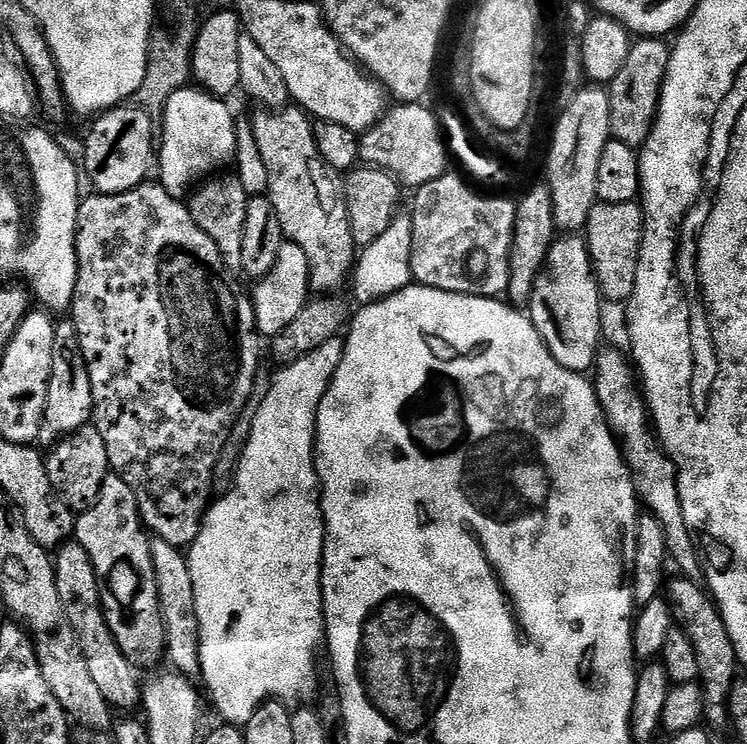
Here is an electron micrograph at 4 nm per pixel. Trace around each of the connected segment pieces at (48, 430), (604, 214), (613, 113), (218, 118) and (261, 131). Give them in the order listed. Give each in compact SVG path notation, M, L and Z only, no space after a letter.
M70 318L57 323L54 334L54 358L52 373L46 390L46 410L40 427L39 443L44 446L57 444L70 434L92 423L94 410L94 390L90 386L90 370L86 358L82 358L82 346L78 342L78 330Z
M597 202L590 210L590 218L586 225L586 241L597 286L605 301L627 302L632 299L634 282L638 278L638 262L643 237L644 209L639 203L602 204Z
M637 39L626 58L626 66L622 66L622 70L618 70L618 78L614 78L607 89L611 135L615 139L626 142L626 146L639 150L650 138L652 127L656 125L656 115L660 109L660 95L671 53L667 39Z
M198 86L179 88L167 100L162 117L162 148L158 150L158 182L171 197L183 199L198 183L235 159L236 118L225 104Z
M285 106L275 110L260 110L257 116L251 117L254 138L258 142L258 150L262 153L262 162L266 162L268 175L267 197L271 200L278 214L278 222L284 231L287 243L302 246L308 263L308 283L316 294L332 294L346 281L354 271L358 259L358 247L351 236L348 203L344 201L342 184L334 175L327 162L320 159L320 151L314 138L314 120L299 106Z

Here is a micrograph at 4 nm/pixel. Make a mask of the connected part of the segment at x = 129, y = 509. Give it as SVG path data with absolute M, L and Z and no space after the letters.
M110 474L102 486L102 494L98 494L98 502L94 502L90 510L77 515L74 540L84 547L94 566L100 587L100 608L118 646L122 646L122 654L140 666L152 664L159 656L163 657L166 652L164 623L158 606L158 582L154 578L154 562L150 554L152 540L140 518L140 507L134 498L134 490L130 490L130 486L126 486L120 476Z

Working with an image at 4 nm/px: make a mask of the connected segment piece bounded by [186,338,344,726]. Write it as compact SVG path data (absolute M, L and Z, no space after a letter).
M337 338L318 346L310 354L298 358L292 364L285 364L280 373L272 376L272 385L266 394L266 402L252 418L252 433L246 442L246 450L240 459L240 467L231 481L232 489L213 503L204 514L202 527L196 540L187 549L186 555L190 566L190 578L194 578L194 606L198 612L200 627L200 674L203 684L208 686L208 696L216 707L219 718L225 724L242 726L254 718L254 710L268 700L308 702L316 692L316 647L325 643L324 635L324 599L322 598L322 582L320 566L324 562L324 511L320 509L320 477L316 475L316 415L318 406L330 386L333 374L338 370L344 353L344 340Z

